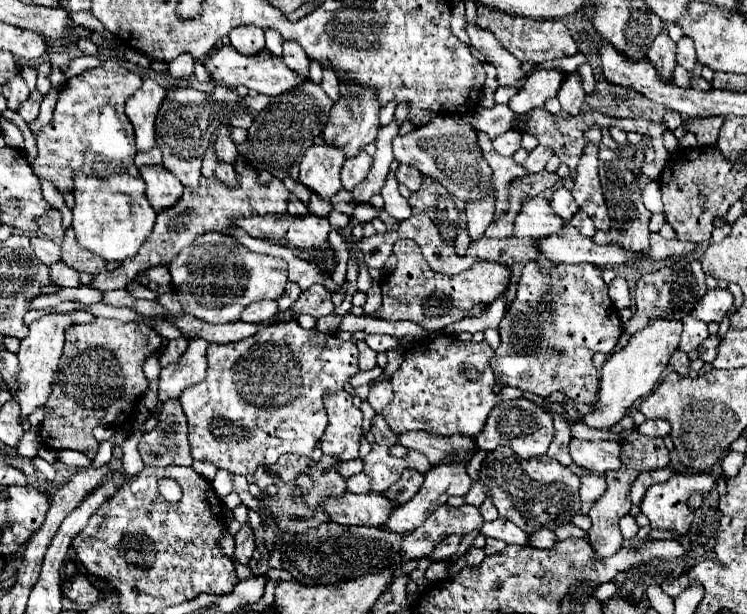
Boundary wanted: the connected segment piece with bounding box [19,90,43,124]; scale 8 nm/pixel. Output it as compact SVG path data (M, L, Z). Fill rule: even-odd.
M33 90L31 96L29 96L29 100L25 100L25 102L21 104L19 114L21 114L21 118L23 118L27 124L31 124L31 122L39 116L39 104L41 104L41 100L43 100L43 94L37 92L37 90Z

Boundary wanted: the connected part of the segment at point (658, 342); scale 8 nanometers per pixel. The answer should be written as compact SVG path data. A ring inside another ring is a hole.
M651 320L651 324L639 330L625 348L613 352L601 368L601 386L597 392L597 402L593 404L591 412L583 418L583 424L589 428L613 428L621 422L621 418L627 414L635 400L651 394L665 366L669 364L669 356L679 346L681 332L683 326L679 320Z

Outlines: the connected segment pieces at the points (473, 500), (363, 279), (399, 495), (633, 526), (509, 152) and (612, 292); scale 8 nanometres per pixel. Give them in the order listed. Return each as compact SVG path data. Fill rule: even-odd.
M473 482L469 494L465 496L465 502L473 504L473 506L481 506L485 500L485 494L487 494L487 488L483 488L483 484L479 484L479 482Z
M363 263L359 265L358 273L359 273L357 280L358 290L362 292L366 292L370 288L373 279L371 278L368 272L367 266L365 266L365 264Z
M407 470L407 472L401 474L401 478L395 484L391 484L391 488L387 488L383 492L383 496L387 500L391 500L395 506L401 506L401 504L409 502L419 492L423 480L425 480L425 476L421 472Z
M627 514L627 516L620 519L619 527L624 539L633 538L639 532L639 526L635 522L635 516L631 516L631 514Z
M507 130L503 136L493 140L493 148L501 154L501 156L513 156L519 148L521 148L521 134Z
M615 278L609 286L609 298L616 310L631 308L633 305L627 282L623 278Z

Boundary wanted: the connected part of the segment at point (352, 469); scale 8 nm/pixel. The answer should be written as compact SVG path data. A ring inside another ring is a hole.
M360 457L355 460L339 462L337 466L337 471L343 477L349 477L355 474L362 472L363 470L363 461Z

